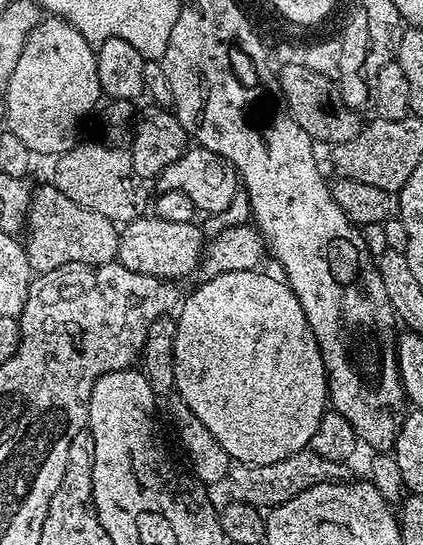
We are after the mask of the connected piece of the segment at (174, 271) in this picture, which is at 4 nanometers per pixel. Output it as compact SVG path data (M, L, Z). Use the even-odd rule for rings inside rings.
M151 214L132 220L120 229L117 260L127 270L135 270L135 274L181 282L184 276L192 277L196 273L203 255L203 232L195 225L193 222L158 220Z

